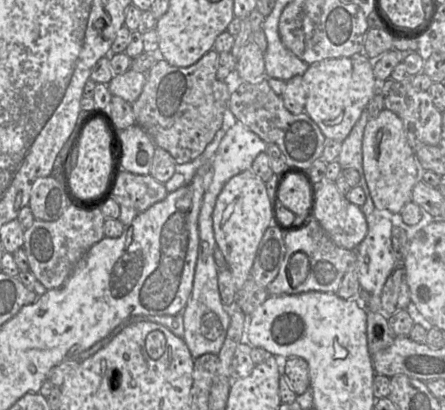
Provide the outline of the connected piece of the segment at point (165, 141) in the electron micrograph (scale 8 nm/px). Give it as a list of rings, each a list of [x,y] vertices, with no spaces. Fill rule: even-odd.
[[[213,49],[189,67],[176,67],[161,60],[147,72],[144,88],[138,99],[132,103],[136,124],[151,137],[157,147],[169,152],[177,165],[185,164],[200,156],[223,126],[223,114],[231,90],[226,82],[217,77],[218,60],[219,53]]]

